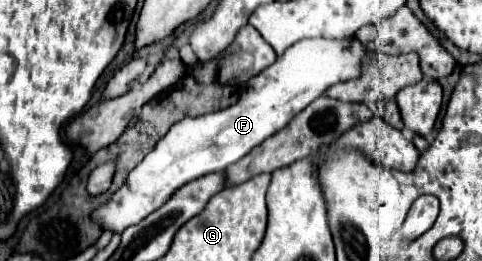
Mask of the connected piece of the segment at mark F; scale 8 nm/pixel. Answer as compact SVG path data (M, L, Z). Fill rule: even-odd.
M357 36L341 40L313 38L289 46L289 50L277 56L271 66L241 86L241 100L233 106L197 118L183 118L173 124L155 148L129 172L125 184L109 198L109 202L93 210L93 222L113 234L121 234L127 226L141 222L145 216L161 208L183 184L211 172L223 172L227 166L239 162L249 150L279 132L329 86L359 78L365 66L373 62L375 52L375 44L363 44Z

